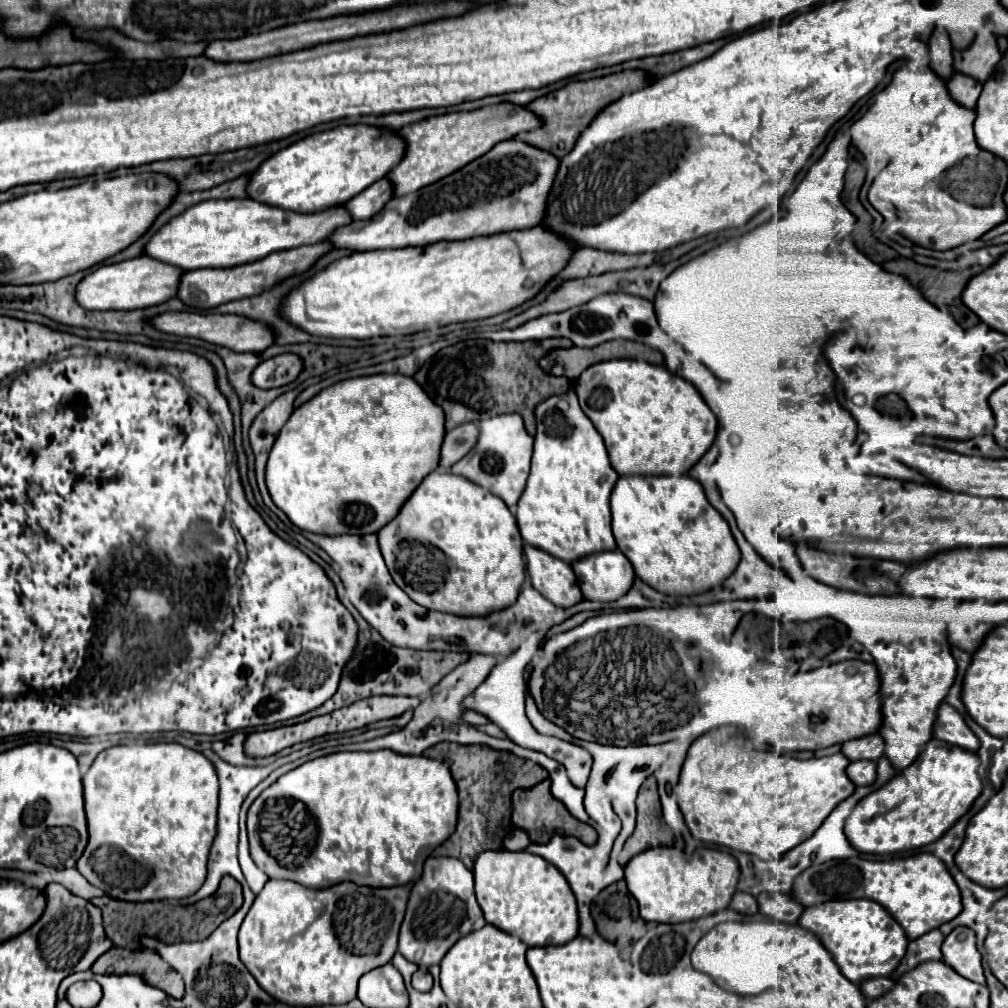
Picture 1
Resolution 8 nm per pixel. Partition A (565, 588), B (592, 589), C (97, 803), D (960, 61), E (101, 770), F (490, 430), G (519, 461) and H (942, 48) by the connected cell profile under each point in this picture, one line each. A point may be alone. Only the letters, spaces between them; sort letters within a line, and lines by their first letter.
A
B
C E
D
F G
H

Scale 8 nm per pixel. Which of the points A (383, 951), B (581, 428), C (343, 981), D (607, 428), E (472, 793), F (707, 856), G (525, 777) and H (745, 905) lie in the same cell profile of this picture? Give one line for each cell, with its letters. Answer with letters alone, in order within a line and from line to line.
A C
B
D
E G
F
H

